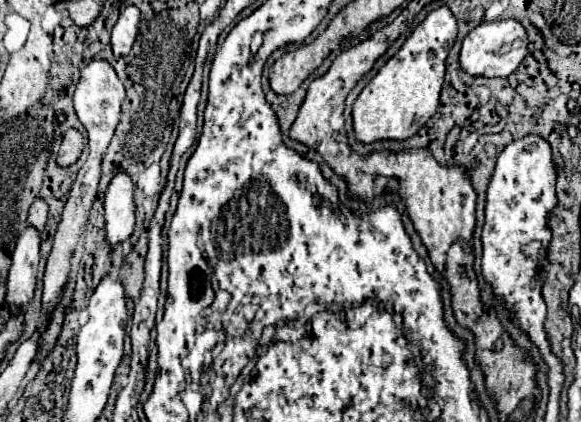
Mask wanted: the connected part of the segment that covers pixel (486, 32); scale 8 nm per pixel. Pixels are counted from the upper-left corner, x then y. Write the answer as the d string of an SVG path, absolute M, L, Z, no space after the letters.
M515 19L479 23L467 33L459 51L459 65L465 73L473 77L507 77L527 55L527 33L523 25Z

